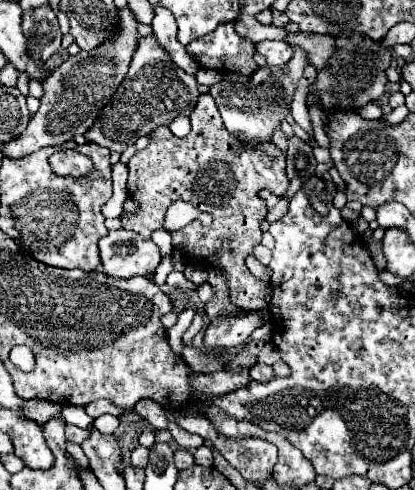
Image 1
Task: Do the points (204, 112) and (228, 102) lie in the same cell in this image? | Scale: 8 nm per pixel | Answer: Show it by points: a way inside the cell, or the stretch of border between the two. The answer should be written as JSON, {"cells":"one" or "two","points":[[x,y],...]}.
{"cells":"two","points":[[209,94],[211,94],[211,97],[213,97],[217,104],[225,127],[239,141],[242,141],[244,144],[269,144],[272,142]]}

